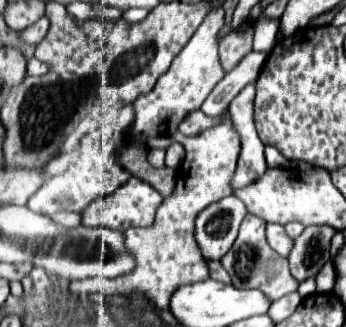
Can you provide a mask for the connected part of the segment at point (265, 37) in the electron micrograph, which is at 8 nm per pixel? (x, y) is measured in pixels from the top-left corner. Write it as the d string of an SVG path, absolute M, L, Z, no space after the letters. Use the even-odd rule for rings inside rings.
M260 18L254 30L254 50L270 52L276 44L276 32L278 32L278 20Z

